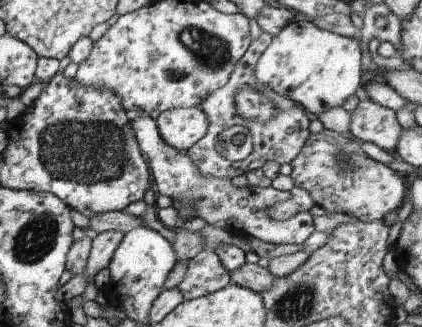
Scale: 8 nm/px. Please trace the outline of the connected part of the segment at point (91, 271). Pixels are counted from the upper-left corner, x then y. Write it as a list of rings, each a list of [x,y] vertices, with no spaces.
[[[106,230],[97,234],[92,240],[92,247],[83,273],[88,276],[89,284],[83,294],[85,299],[95,301],[99,289],[95,286],[95,275],[107,268],[114,252],[123,240],[124,233],[117,230]]]

